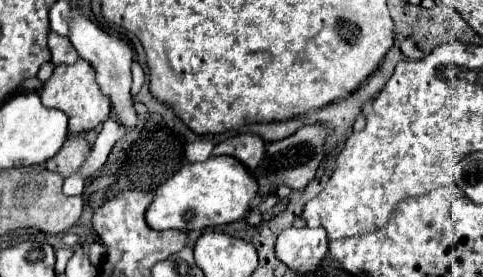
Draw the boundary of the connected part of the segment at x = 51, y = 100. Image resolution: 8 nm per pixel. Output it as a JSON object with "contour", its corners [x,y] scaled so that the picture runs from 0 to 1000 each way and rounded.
{"contour":[[[159,217],[159,231],[147,238],[118,238],[110,253],[110,274],[93,296],[89,325],[85,325],[85,368],[97,390],[118,390],[126,404],[139,412],[143,426],[143,462],[139,462],[139,491],[155,491],[155,484],[172,484],[193,469],[197,455],[213,448],[230,404],[230,375],[226,361],[209,339],[205,303],[197,289],[197,260],[188,245],[184,224],[176,217]]]}

